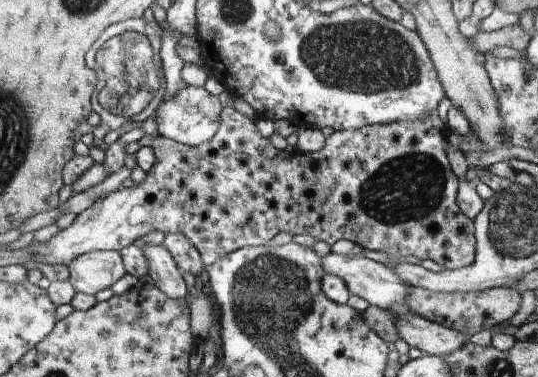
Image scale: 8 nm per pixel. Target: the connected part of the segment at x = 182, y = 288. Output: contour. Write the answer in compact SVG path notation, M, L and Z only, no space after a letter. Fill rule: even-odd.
M146 244L142 249L149 259L149 275L154 285L158 286L168 297L186 298L192 289L186 287L182 271L168 248L162 244L159 246Z

